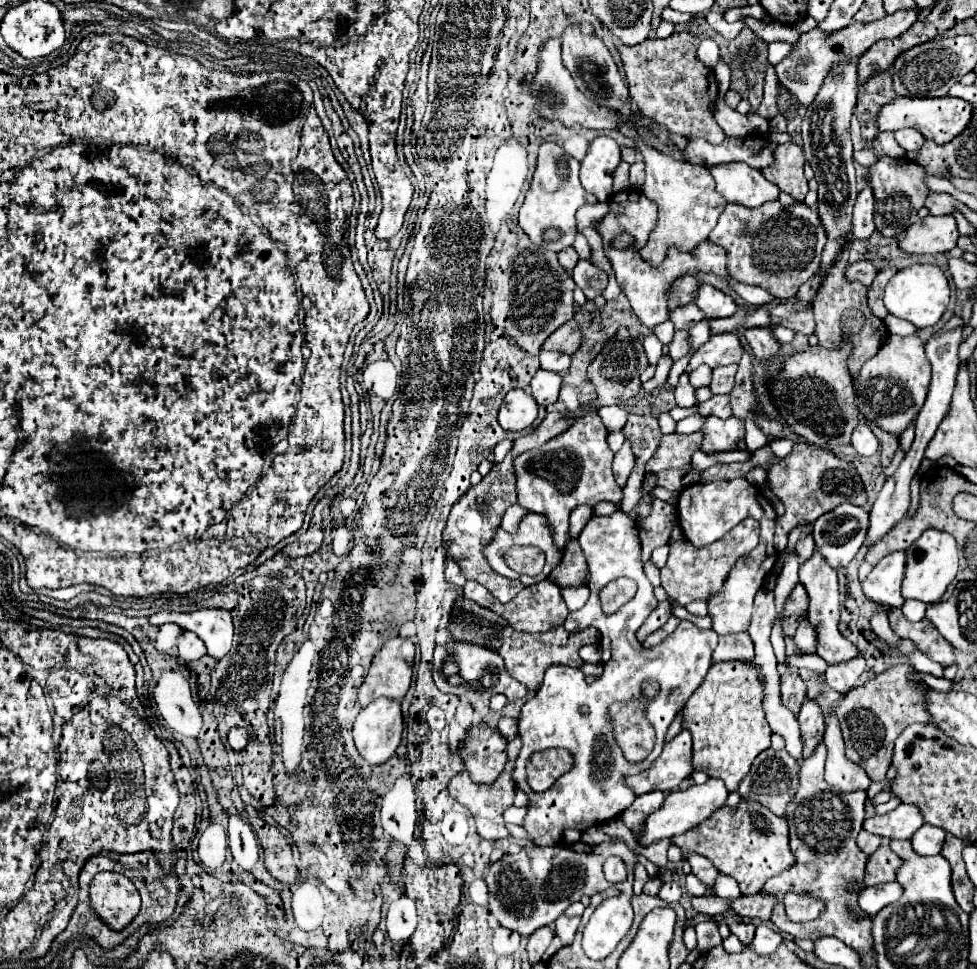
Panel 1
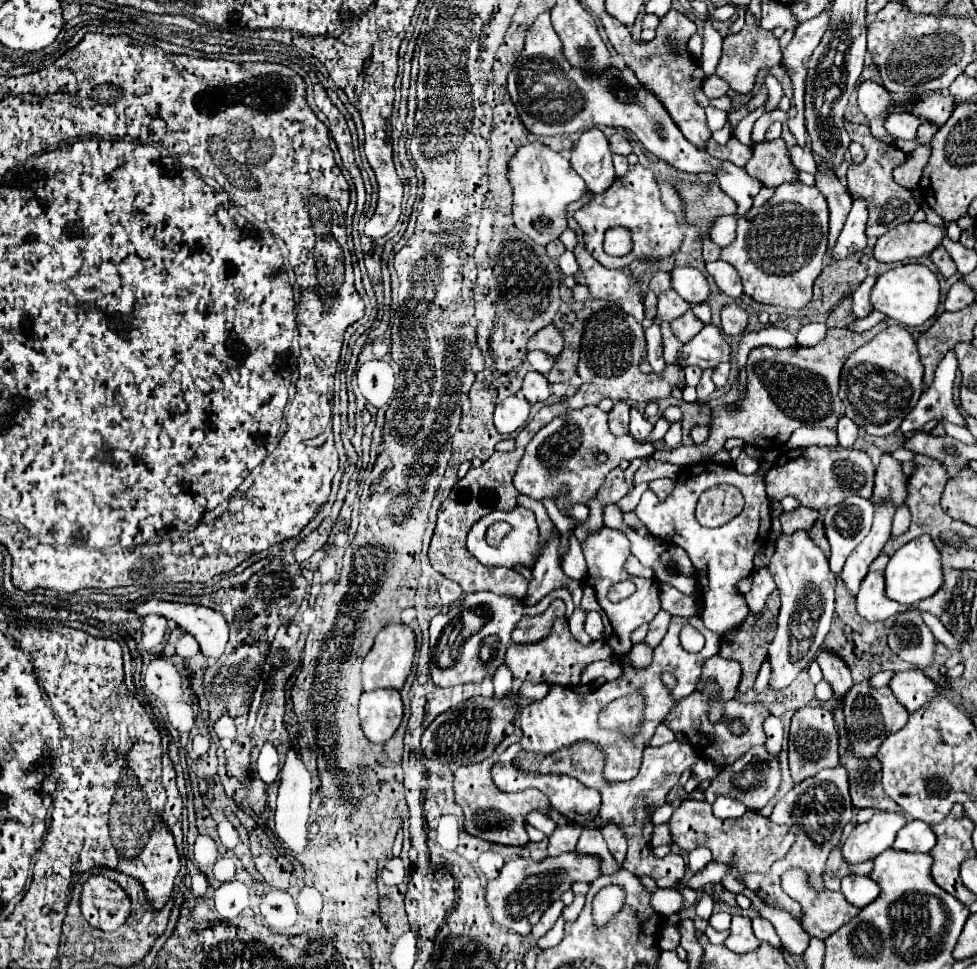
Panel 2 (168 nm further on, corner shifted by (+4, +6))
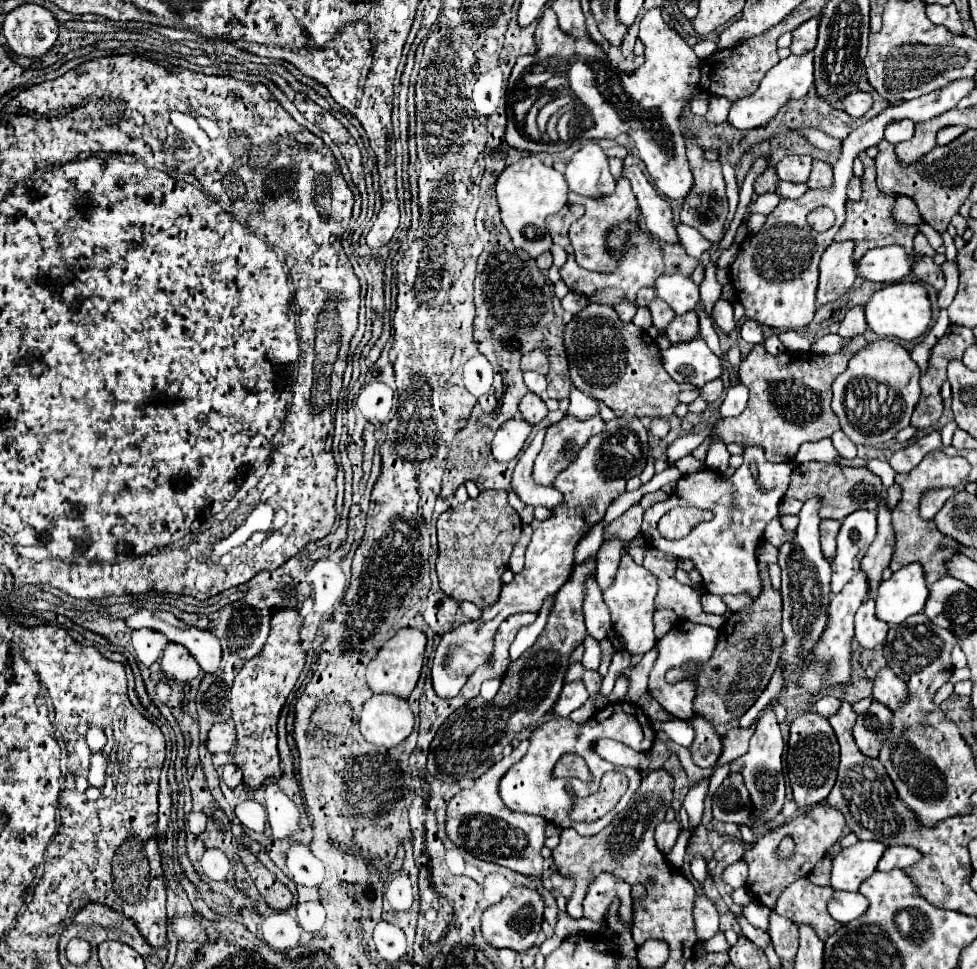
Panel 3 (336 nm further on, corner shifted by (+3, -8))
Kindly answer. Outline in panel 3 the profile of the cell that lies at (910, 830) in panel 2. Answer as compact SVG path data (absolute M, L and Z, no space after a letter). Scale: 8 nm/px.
M892 846L892 848L886 850L886 856L882 856L878 870L888 872L888 870L894 870L894 868L908 868L908 866L914 866L916 862L920 862L920 860L922 860L922 854L916 848Z

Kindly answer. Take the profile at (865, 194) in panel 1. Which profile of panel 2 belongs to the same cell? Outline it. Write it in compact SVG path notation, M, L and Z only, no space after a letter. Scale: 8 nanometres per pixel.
M853 200L853 208L847 216L847 222L829 252L831 262L843 260L851 254L857 254L867 246L867 236L865 236L865 224L867 224L867 206L863 200Z

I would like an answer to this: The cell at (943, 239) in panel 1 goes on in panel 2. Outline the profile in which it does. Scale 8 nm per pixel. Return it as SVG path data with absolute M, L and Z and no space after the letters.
M907 222L879 236L873 246L873 258L879 262L901 262L919 258L937 248L943 240L943 230L929 222Z

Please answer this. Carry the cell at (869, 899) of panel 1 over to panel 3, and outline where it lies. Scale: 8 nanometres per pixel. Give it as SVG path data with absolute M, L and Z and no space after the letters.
M834 892L830 904L828 904L828 912L834 920L846 924L854 918L860 918L868 908L866 896L862 896L860 892Z

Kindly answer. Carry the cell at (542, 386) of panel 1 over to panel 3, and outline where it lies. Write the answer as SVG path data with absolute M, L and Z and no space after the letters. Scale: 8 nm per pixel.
M528 392L520 400L520 412L522 412L522 416L524 416L526 422L538 424L542 418L546 418L548 408L546 408L546 404L544 404L544 400L540 396L536 396L534 392Z

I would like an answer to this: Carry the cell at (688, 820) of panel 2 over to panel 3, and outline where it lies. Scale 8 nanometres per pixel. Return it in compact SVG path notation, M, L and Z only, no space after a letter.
M786 836L786 838L780 842L780 846L776 848L776 856L778 856L778 860L786 862L786 860L790 860L792 854L794 854L794 840L792 840L792 836Z

